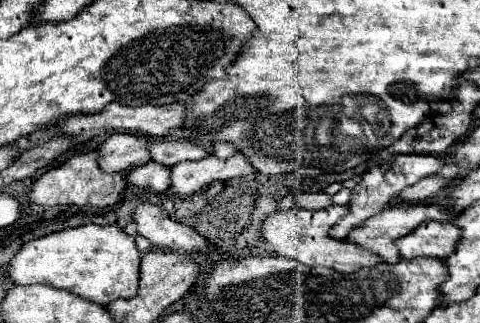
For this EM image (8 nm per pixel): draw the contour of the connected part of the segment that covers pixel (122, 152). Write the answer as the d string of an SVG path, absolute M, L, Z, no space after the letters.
M112 133L100 147L100 167L104 171L128 171L132 169L134 165L144 165L146 161L150 161L150 139L146 137L138 137L138 135L132 135L132 133Z

